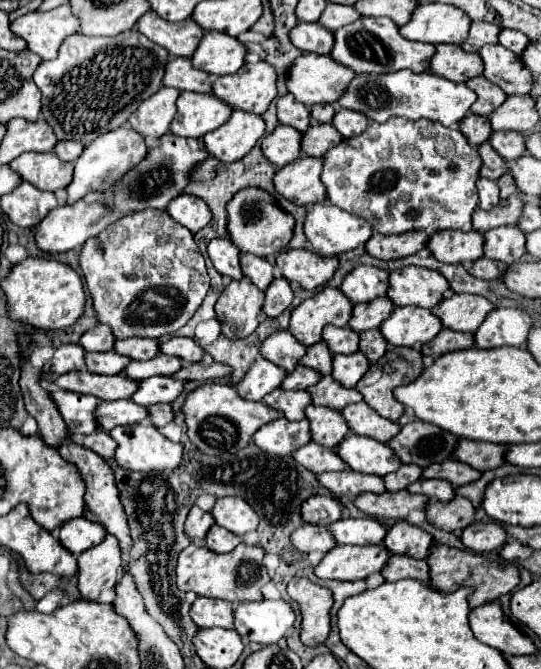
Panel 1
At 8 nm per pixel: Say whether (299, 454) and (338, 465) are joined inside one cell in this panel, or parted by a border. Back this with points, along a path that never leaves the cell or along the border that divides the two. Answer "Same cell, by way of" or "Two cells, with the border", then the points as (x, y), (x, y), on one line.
Same cell, by way of (324, 464)

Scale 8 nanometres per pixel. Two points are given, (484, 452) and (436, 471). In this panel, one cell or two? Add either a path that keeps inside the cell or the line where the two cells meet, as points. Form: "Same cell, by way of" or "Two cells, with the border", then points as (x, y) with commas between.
Two cells, with the border (453, 458), (482, 472)

